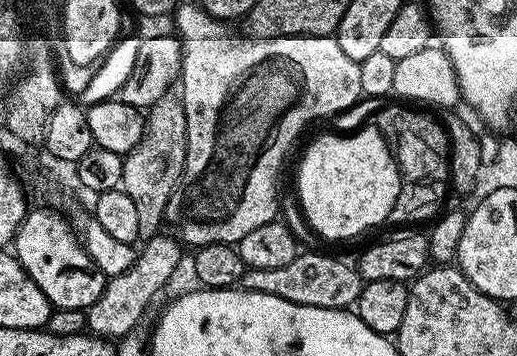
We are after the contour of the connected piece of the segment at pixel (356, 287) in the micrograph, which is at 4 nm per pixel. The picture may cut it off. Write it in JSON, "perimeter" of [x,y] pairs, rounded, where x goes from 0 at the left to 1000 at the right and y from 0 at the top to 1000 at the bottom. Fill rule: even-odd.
{"perimeter":[[[578,708],[557,744],[540,756],[478,753],[460,792],[470,815],[511,820],[526,831],[549,834],[569,854],[603,857],[611,865],[679,865],[700,820],[704,787],[687,747],[623,711]]]}

